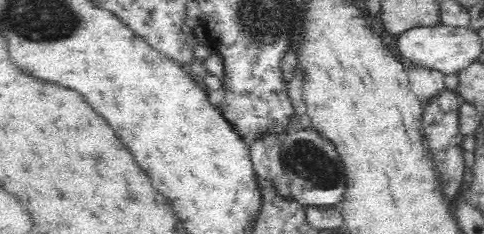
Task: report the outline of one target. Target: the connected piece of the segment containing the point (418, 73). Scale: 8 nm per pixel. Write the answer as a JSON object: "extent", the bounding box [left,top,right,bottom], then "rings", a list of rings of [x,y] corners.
{"extent":[407,64,445,104],"rings":[[[408,64],[407,73],[411,90],[418,95],[422,104],[438,92],[445,90],[445,74],[438,70],[430,69],[426,65]]]}

